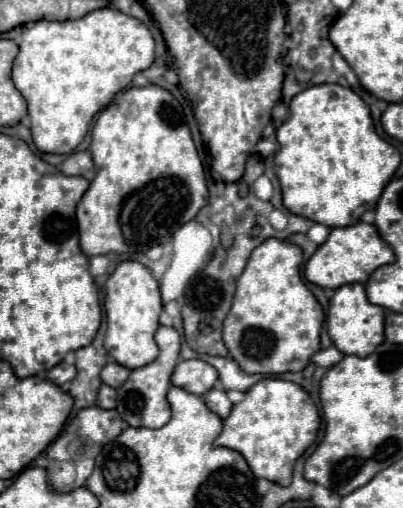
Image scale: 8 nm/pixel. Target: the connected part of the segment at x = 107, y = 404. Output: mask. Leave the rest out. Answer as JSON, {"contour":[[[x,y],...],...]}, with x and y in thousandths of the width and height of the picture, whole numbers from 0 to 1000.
{"contour":[[[253,756],[248,772],[243,772],[243,799],[263,803],[263,807],[288,803],[288,768],[263,760],[263,756]]]}

